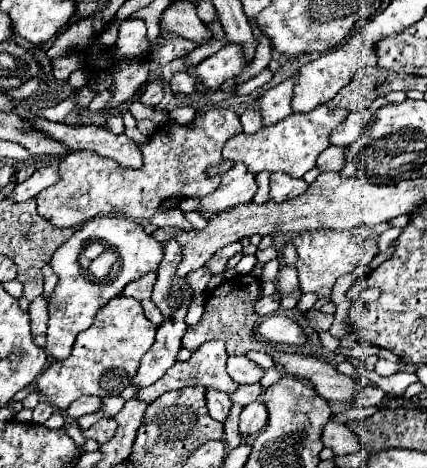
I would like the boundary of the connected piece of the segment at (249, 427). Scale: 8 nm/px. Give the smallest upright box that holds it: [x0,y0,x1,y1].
[239,402,267,436]

